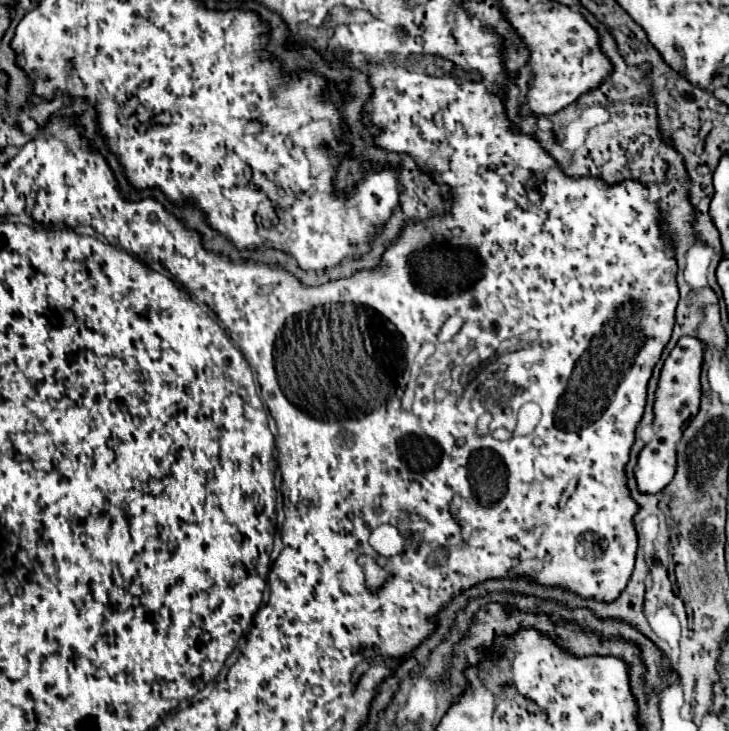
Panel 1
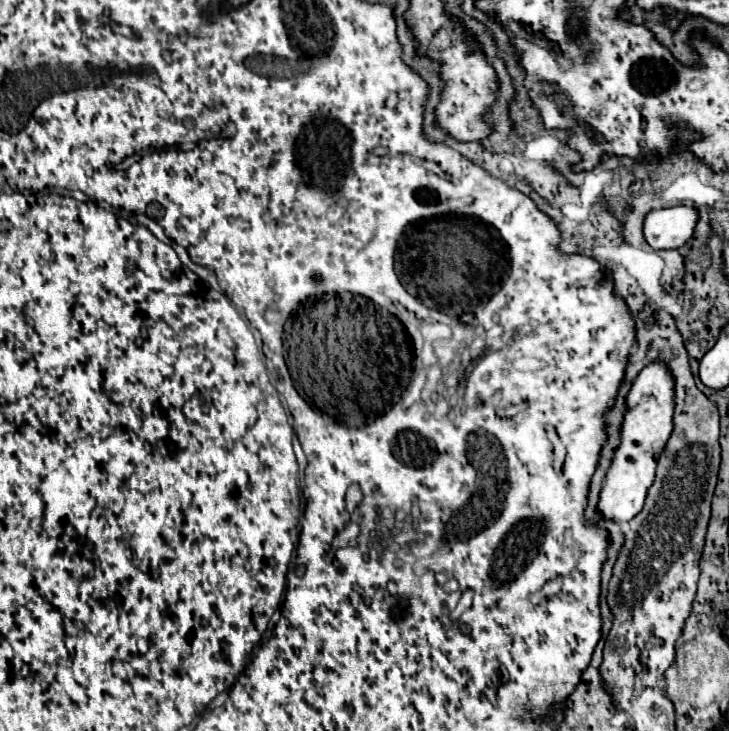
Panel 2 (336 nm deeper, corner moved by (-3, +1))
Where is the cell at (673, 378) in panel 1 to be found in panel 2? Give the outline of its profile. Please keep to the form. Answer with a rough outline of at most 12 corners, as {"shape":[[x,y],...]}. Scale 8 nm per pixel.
{"shape":[[650,363],[626,395],[596,511],[634,519],[672,433],[672,377]]}

